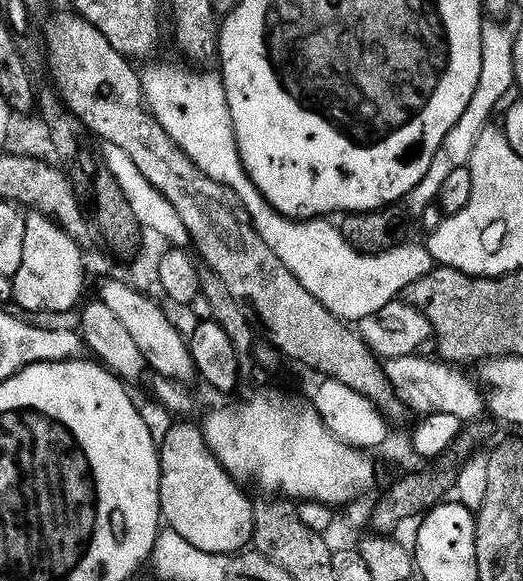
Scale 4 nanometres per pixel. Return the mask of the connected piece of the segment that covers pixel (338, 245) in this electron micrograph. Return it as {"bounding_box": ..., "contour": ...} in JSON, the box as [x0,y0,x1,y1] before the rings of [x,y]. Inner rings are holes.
{"bounding_box":[140,62,436,322],"contour":[[[162,62],[156,66],[141,67],[140,77],[142,79],[142,97],[146,99],[147,107],[160,124],[160,128],[164,128],[164,132],[168,132],[171,140],[209,178],[230,187],[230,191],[246,209],[254,231],[262,235],[264,244],[268,244],[272,248],[272,252],[276,252],[276,256],[280,256],[280,260],[286,265],[288,272],[292,272],[292,276],[296,276],[300,285],[311,287],[312,291],[317,294],[341,292],[340,298],[343,303],[338,310],[343,319],[357,322],[364,316],[371,315],[372,312],[376,312],[377,308],[382,308],[384,304],[393,301],[403,288],[412,284],[412,280],[416,280],[434,269],[436,263],[433,256],[427,252],[425,245],[418,243],[417,246],[416,243],[406,240],[392,247],[391,250],[385,250],[379,254],[361,254],[359,250],[352,249],[346,243],[344,236],[338,231],[338,227],[333,221],[322,216],[295,220],[272,209],[266,203],[264,195],[252,184],[252,180],[246,175],[246,170],[238,158],[238,145],[234,139],[232,116],[224,92],[222,75],[217,69],[193,70],[192,67],[181,66],[178,62]]]}

